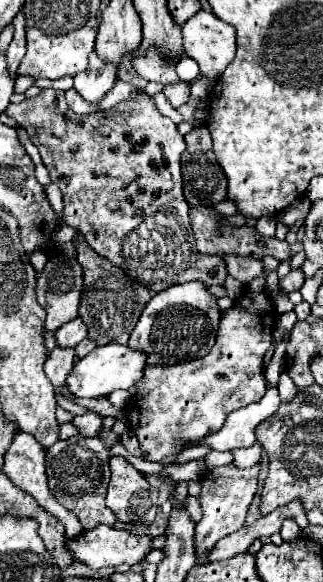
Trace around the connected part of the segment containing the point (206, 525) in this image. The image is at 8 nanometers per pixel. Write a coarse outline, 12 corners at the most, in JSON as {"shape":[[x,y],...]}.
{"shape":[[260,462],[200,478],[196,560],[240,530]]}

